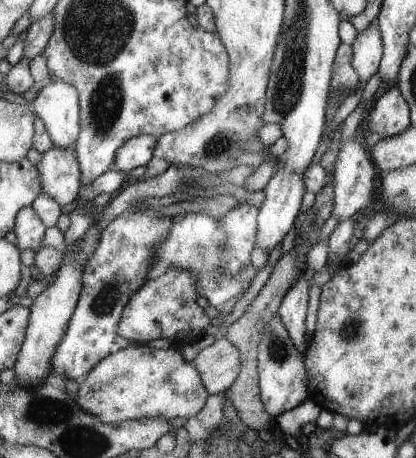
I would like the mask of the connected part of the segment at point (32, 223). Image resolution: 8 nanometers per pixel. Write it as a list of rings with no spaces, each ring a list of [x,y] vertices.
[[[29,205],[21,209],[21,212],[17,215],[16,228],[13,231],[17,236],[18,246],[21,250],[35,250],[43,247],[42,240],[47,229],[48,226],[45,226],[33,205]]]

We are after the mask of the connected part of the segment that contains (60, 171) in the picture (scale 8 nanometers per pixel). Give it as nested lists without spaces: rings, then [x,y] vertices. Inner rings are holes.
[[[53,148],[42,154],[38,164],[42,193],[47,193],[62,207],[77,200],[81,187],[81,169],[75,149]]]

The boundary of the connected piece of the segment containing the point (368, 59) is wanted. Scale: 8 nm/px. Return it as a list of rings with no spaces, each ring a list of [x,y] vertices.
[[[374,19],[369,26],[356,35],[353,42],[353,66],[365,82],[380,72],[380,64],[384,57],[384,42],[380,24]]]

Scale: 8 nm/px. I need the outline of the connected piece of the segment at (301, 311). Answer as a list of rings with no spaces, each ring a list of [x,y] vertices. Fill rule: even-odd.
[[[305,274],[302,275],[299,282],[290,286],[291,290],[287,292],[278,312],[288,328],[290,337],[303,354],[309,346],[307,340],[305,340],[305,336],[308,336],[305,318],[307,318],[307,312],[309,312],[307,304],[309,304],[309,290],[312,286],[309,278]]]

